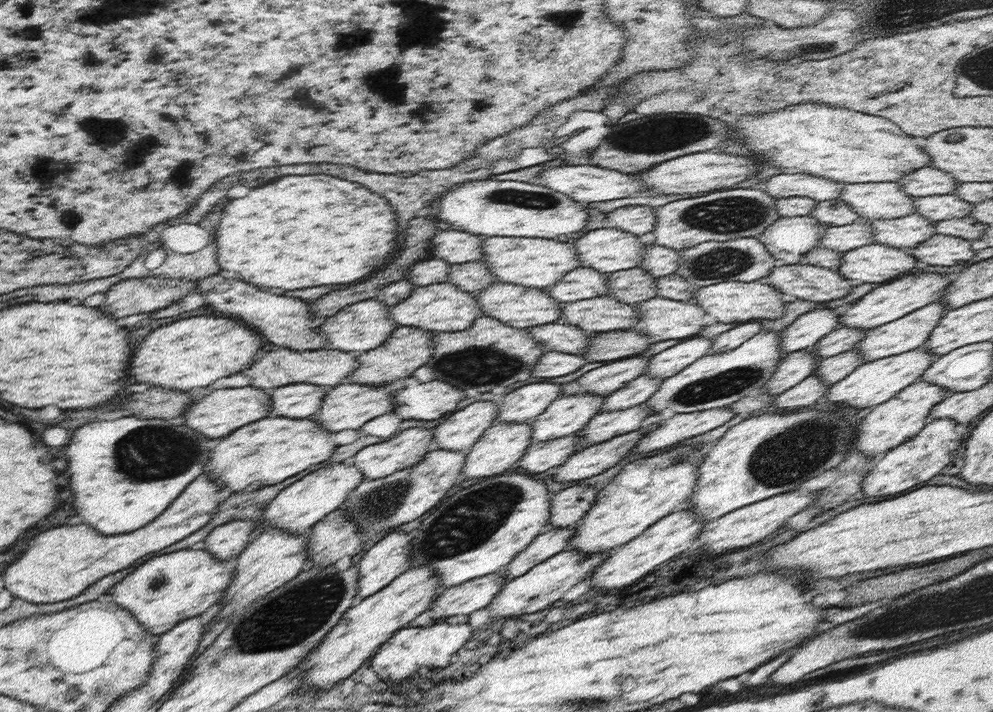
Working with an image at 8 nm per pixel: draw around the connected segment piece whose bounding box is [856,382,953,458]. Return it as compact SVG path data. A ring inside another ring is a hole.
M916 382L909 384L907 388L898 392L894 398L877 405L860 422L858 440L856 440L858 448L856 450L874 458L880 452L888 452L891 448L896 448L896 446L912 440L912 437L916 436L925 427L932 408L952 394L952 391L938 388L936 383Z

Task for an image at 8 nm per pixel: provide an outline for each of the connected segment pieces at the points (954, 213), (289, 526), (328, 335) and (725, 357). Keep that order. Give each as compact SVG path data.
M952 193L914 197L913 206L918 214L937 223L970 215L974 204L966 202Z
M349 461L319 468L312 474L304 476L302 480L287 486L276 498L269 502L263 515L267 524L266 528L277 528L289 533L302 534L306 530L310 530L328 514L340 508L341 504L347 499L347 495L358 488L365 479L362 471Z
M377 298L349 304L348 307L344 307L334 316L334 320L328 318L320 326L320 332L326 338L325 347L356 354L365 353L379 347L396 328L389 315L389 310L390 308Z
M761 330L738 348L704 355L678 374L666 378L661 382L660 389L645 402L646 406L656 413L670 408L680 414L730 407L739 399L760 392L775 375L775 370L785 355L781 351L781 331Z

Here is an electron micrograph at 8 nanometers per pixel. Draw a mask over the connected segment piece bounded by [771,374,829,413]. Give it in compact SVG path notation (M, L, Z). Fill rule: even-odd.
M810 375L798 385L776 396L771 410L780 412L794 412L806 410L819 398L828 393L828 384L824 384L818 375Z

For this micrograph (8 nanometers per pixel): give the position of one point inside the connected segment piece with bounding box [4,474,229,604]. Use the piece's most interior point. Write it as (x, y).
(62, 562)

